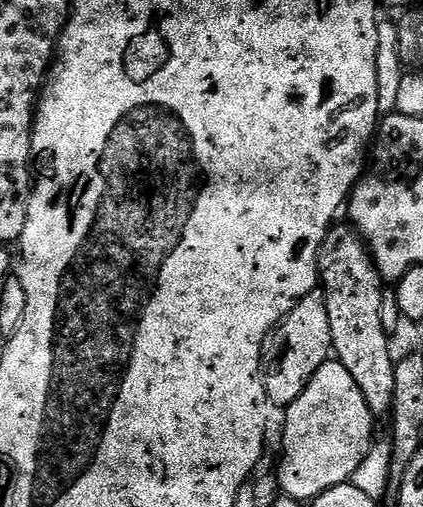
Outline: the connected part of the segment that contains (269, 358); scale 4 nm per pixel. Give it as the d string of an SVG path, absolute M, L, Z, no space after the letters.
M309 292L266 337L262 346L262 381L266 399L279 410L290 407L308 386L312 374L320 370L332 356L332 325L328 323L326 293Z

